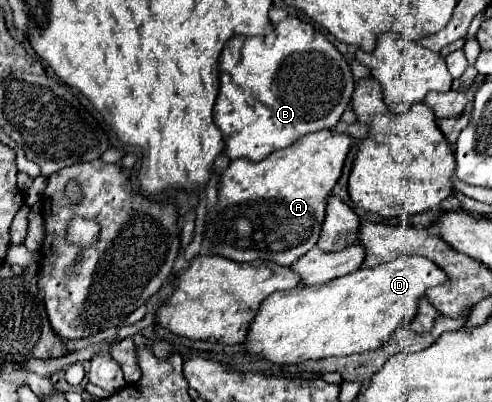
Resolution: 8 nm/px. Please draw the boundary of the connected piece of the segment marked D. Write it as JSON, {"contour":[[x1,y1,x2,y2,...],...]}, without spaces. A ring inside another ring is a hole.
{"contour":[[362,244,332,254,312,248,292,266,302,282,310,286,274,292,262,302,246,340,248,352,264,354,264,358,272,358,276,364,296,364,374,350,388,342,408,318,416,316,418,302,428,288,448,282,444,270,424,256,400,256,374,268,362,268,364,258,366,248]]}

